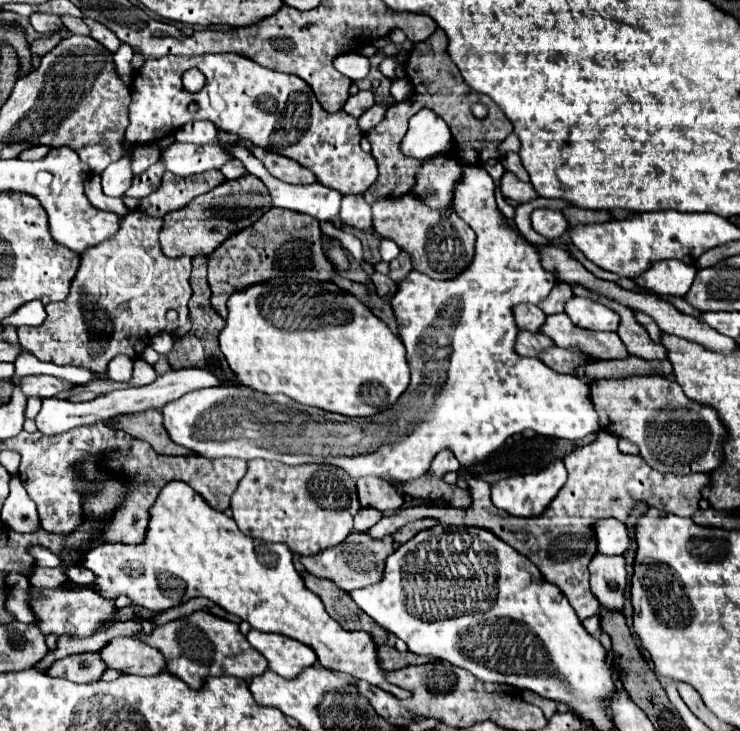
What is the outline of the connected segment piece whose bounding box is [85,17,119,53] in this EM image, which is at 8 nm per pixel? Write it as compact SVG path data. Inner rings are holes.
M85 17L85 23L89 25L93 39L97 39L99 43L103 43L113 53L119 49L119 37L111 29L107 29L103 23L97 23L95 19L89 19L89 17Z

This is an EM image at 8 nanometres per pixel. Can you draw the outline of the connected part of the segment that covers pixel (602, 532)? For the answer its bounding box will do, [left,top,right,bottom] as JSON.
[593,519,629,556]

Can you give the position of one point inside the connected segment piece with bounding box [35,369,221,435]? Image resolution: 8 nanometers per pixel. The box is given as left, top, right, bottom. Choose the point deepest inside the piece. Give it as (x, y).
(56, 417)

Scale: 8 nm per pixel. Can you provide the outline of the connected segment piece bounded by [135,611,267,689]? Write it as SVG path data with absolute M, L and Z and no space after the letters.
M195 611L193 615L163 623L159 627L155 625L149 635L139 631L135 637L159 649L165 657L167 671L179 675L189 687L195 689L199 689L203 685L203 679L209 675L233 675L249 681L267 669L267 659L247 643L245 635L239 631L239 625L207 611Z

